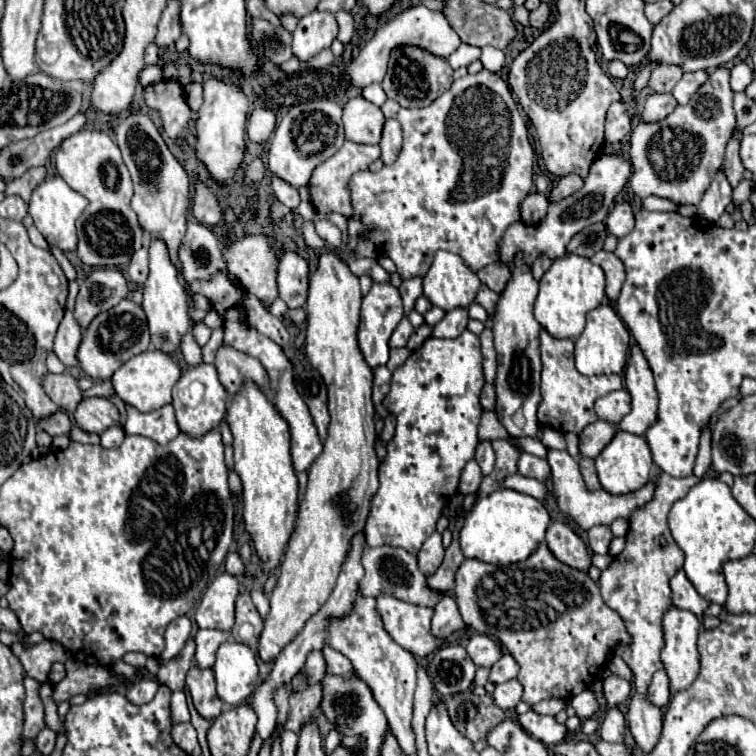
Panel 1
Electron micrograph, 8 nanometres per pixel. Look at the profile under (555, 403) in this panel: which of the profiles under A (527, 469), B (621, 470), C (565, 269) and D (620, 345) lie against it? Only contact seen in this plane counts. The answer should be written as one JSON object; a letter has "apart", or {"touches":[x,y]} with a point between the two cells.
{"A":"apart","B":"apart","C":{"touches":[556,336]},"D":{"touches":[586,374]}}

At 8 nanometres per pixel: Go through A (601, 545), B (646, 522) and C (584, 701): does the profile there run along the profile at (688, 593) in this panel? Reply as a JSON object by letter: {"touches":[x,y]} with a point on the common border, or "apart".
{"A":"apart","B":{"touches":[670,587]},"C":"apart"}

